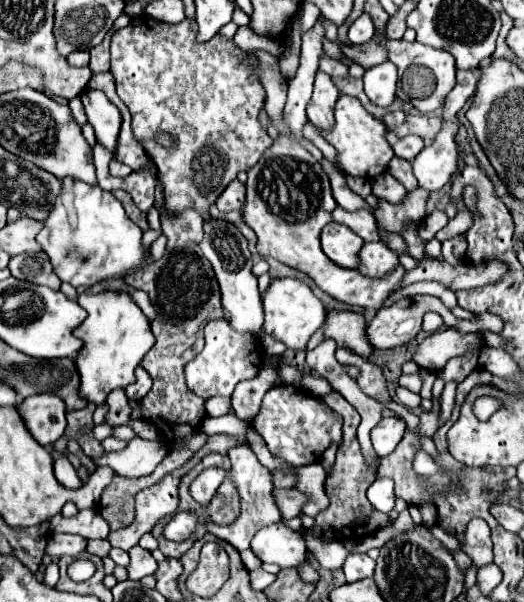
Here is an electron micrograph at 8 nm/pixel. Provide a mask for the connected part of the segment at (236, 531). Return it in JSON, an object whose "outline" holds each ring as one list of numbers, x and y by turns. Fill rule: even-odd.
{"outline":[[232,449,228,453,230,461,232,461,232,469,230,473,226,473,226,477,236,485,238,489,238,495,240,495,240,515,236,519,236,523,230,523,230,525,219,526,213,523,207,524,207,530,209,533,228,541,230,545,233,545,239,552,250,548,250,541,254,537,254,533,264,527,264,525,270,525,274,521,280,519,278,515,278,509,272,501,272,475,270,471,260,465,260,461,256,459,256,455,250,451,250,449]]}

